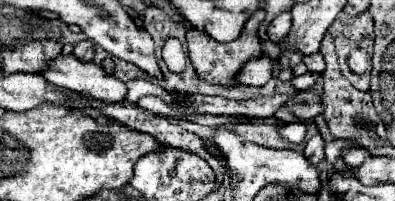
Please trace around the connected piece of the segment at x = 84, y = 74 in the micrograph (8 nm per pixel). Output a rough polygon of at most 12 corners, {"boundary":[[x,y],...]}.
{"boundary":[[58,56],[50,84],[104,102],[122,102],[126,86],[92,62]]}

